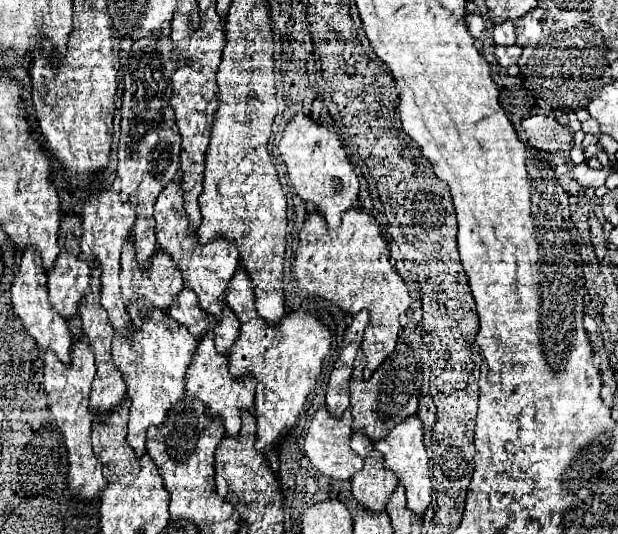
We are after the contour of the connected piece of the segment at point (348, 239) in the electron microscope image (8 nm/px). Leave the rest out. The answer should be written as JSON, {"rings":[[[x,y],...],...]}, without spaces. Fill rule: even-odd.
{"rings":[[[360,206],[342,214],[338,228],[328,228],[320,214],[310,214],[300,230],[294,270],[298,284],[308,294],[322,296],[344,312],[370,312],[370,326],[366,326],[362,340],[362,350],[368,360],[364,378],[370,378],[380,362],[392,354],[400,332],[400,316],[410,306],[410,292],[402,276],[390,266],[390,248],[378,222]]]}

